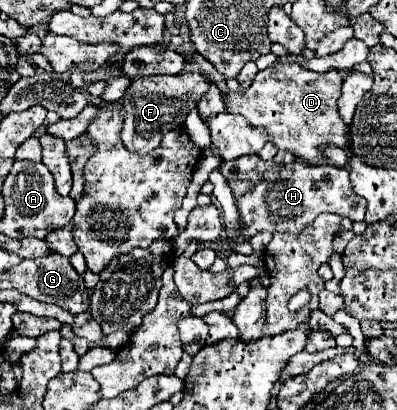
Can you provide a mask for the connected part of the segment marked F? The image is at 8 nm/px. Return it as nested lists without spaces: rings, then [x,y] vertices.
[[[181,73],[181,75],[153,75],[153,77],[135,77],[127,93],[123,95],[125,125],[121,139],[127,149],[147,155],[153,151],[161,137],[183,125],[187,113],[197,107],[199,99],[209,91],[211,83],[201,73]]]

